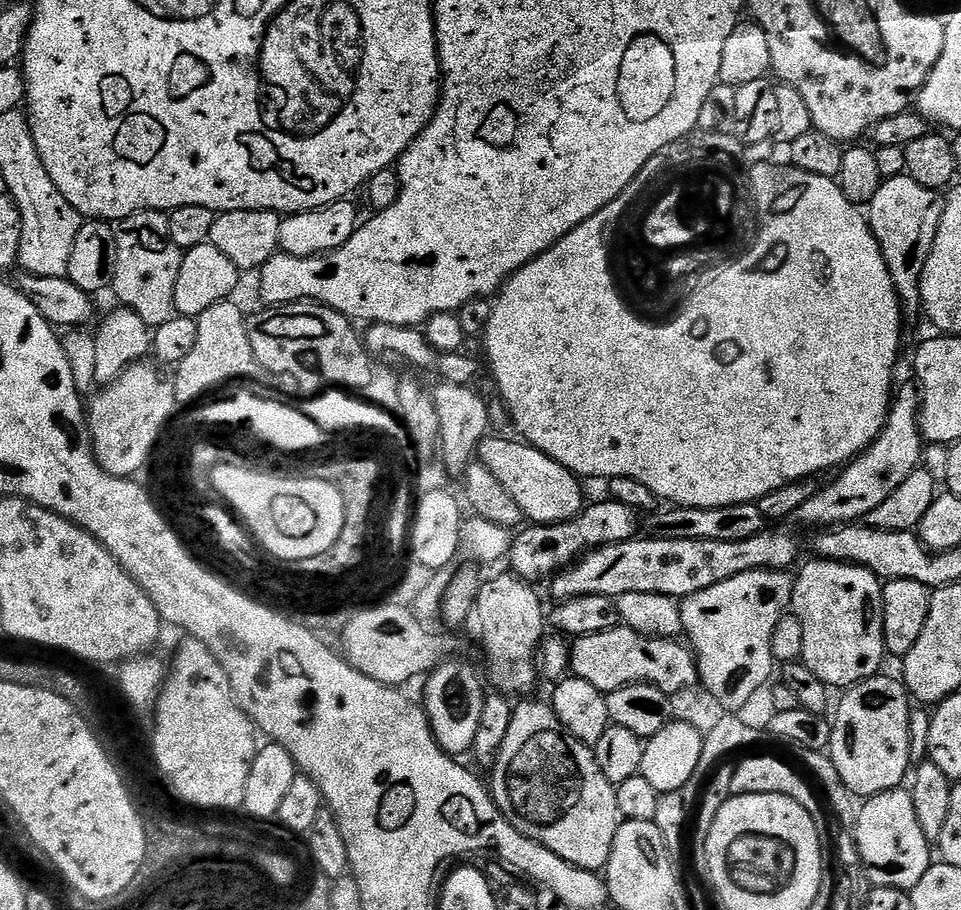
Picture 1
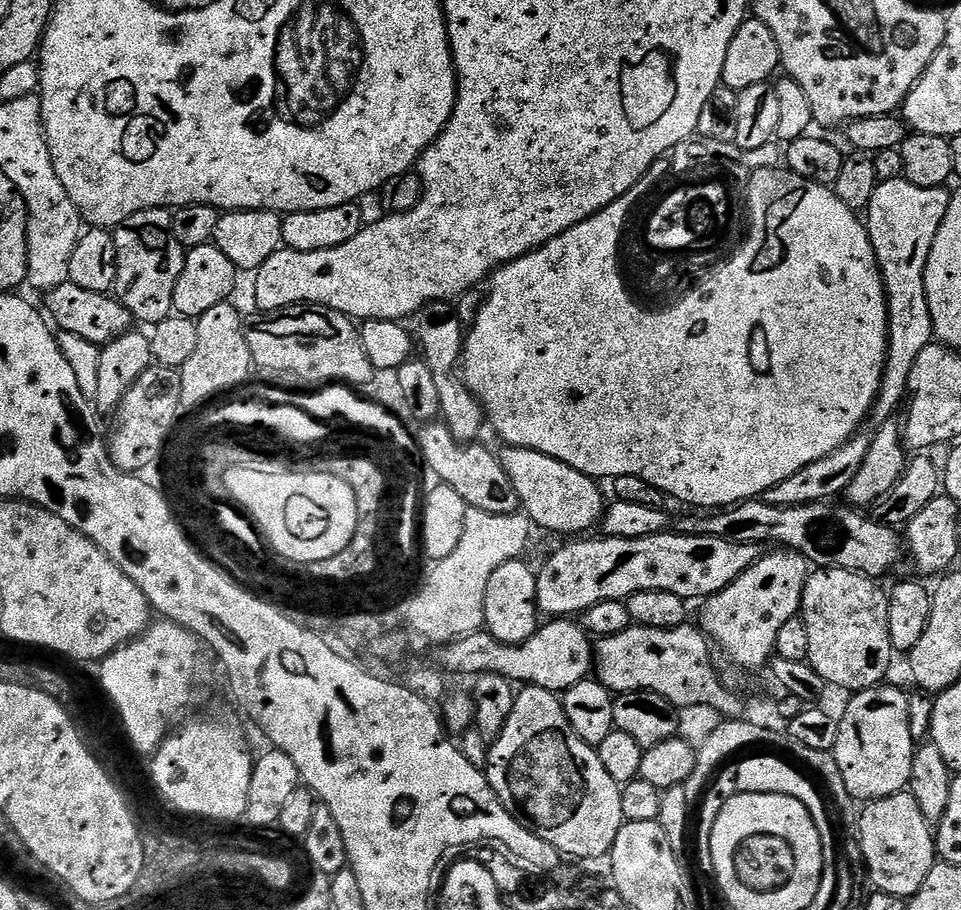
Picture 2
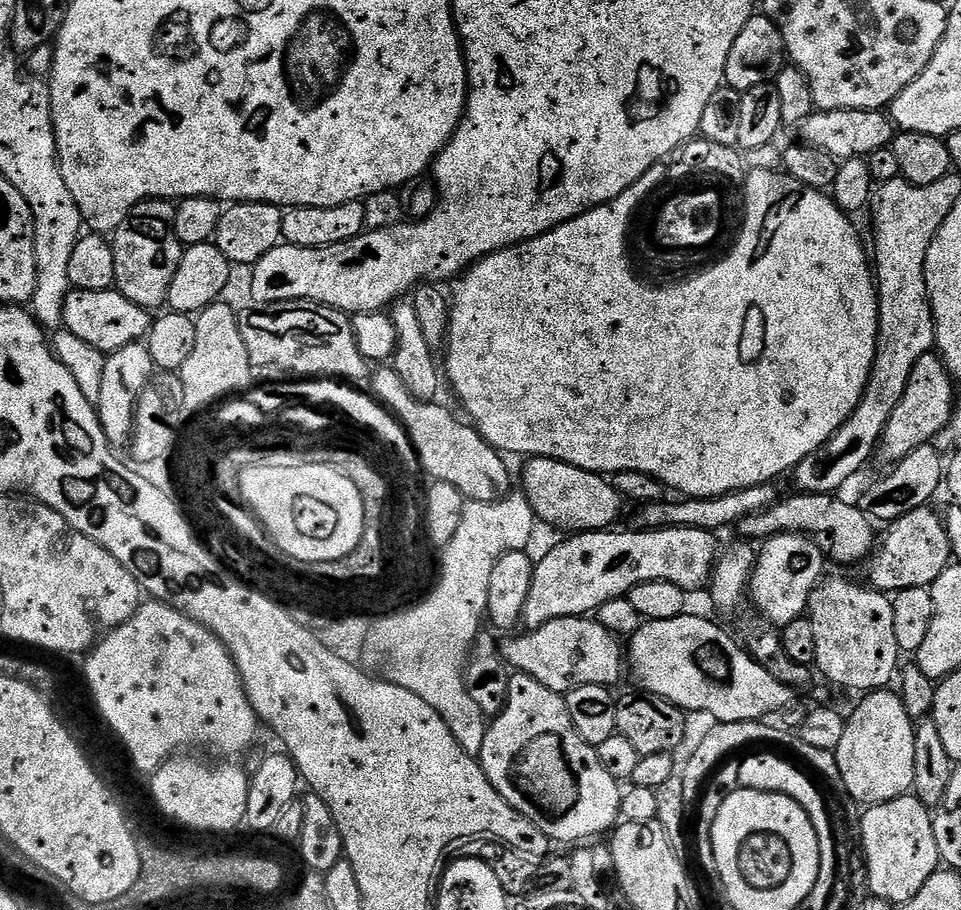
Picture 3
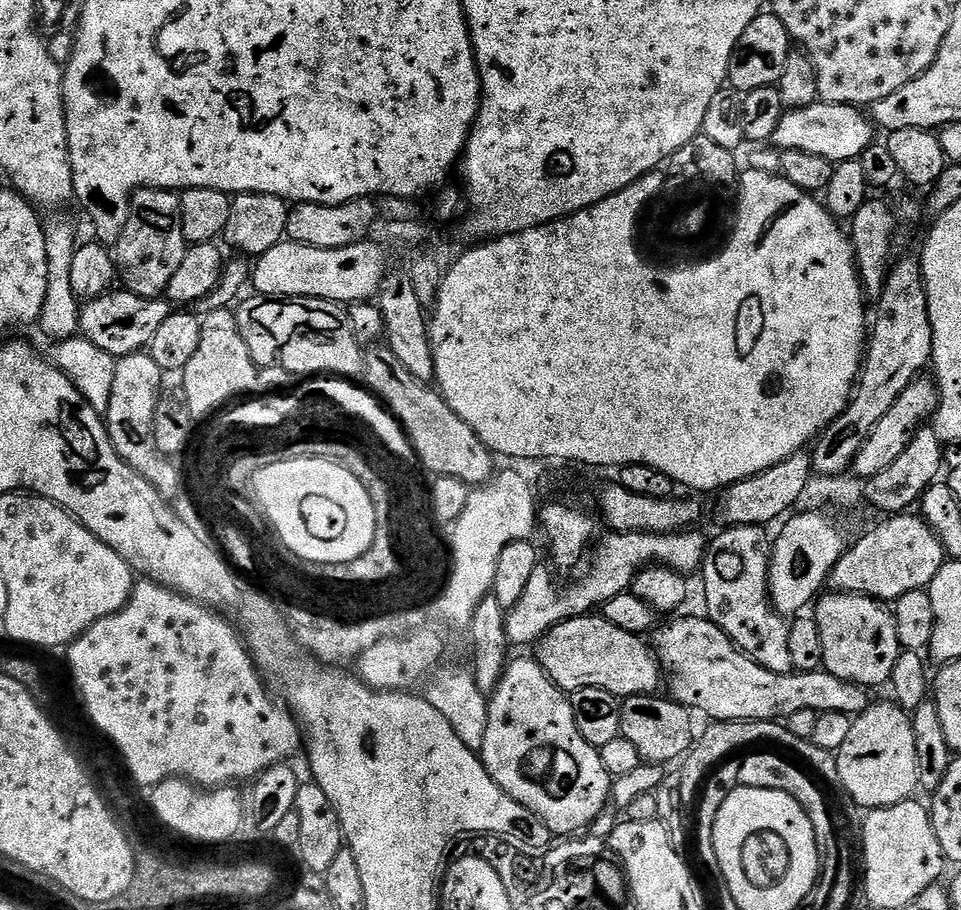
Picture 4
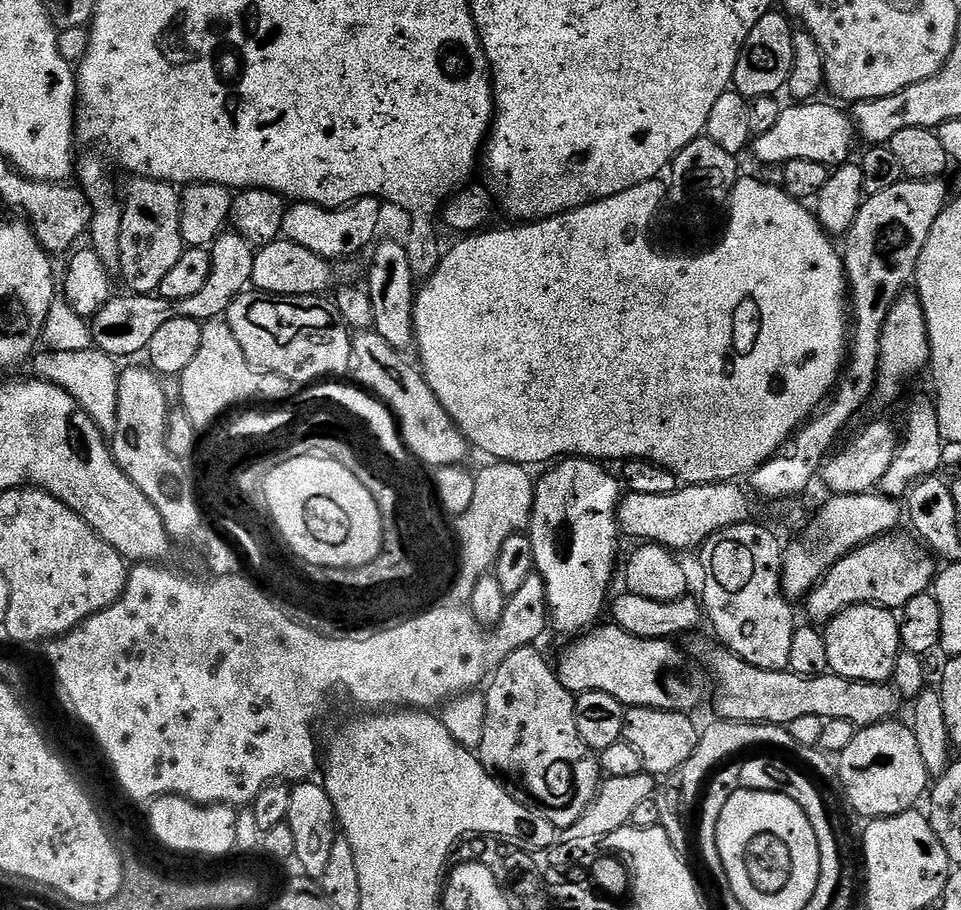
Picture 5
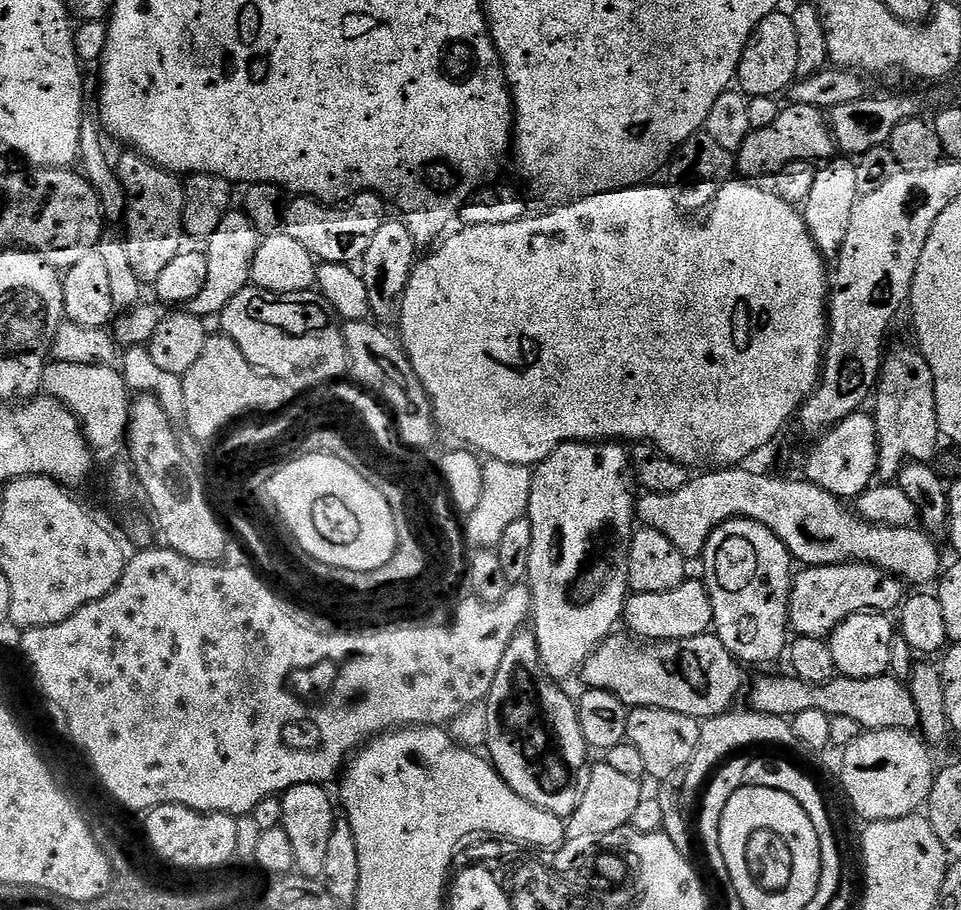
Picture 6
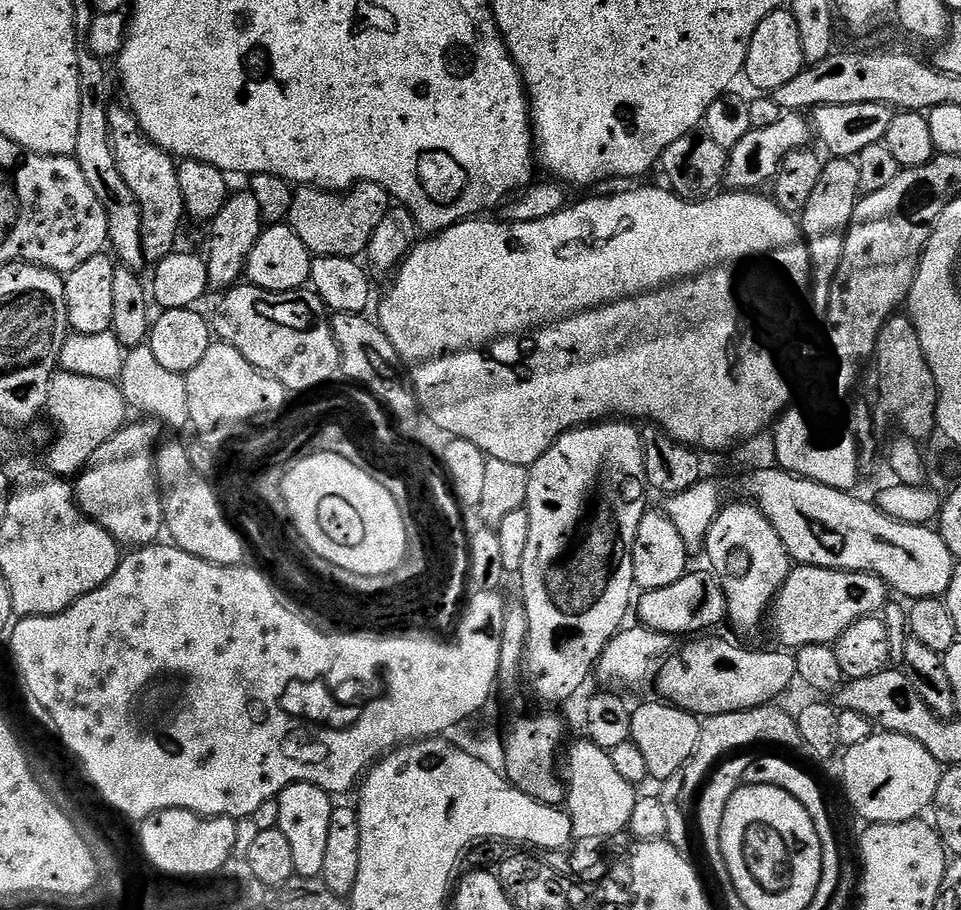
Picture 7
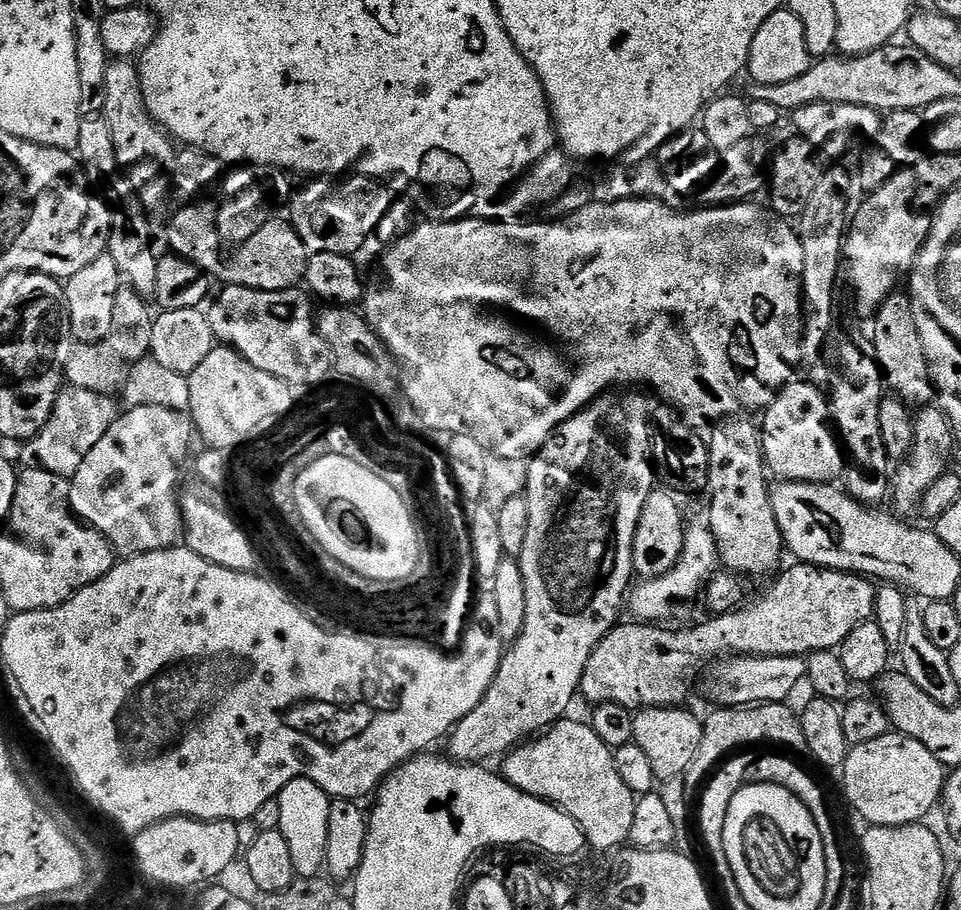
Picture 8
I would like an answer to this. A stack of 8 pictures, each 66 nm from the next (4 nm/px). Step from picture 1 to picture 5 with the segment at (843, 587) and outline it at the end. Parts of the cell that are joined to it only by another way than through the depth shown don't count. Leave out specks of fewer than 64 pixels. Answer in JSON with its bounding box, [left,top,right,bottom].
[823,604,902,684]

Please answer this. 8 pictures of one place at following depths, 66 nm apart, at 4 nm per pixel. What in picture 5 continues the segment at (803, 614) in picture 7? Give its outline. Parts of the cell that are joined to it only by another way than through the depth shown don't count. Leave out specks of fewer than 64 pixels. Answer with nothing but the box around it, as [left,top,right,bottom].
[806,534,937,621]

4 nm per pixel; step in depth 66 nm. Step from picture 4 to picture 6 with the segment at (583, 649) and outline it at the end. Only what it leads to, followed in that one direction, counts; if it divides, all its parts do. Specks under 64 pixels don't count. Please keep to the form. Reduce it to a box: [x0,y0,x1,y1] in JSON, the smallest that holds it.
[580,632,744,721]

